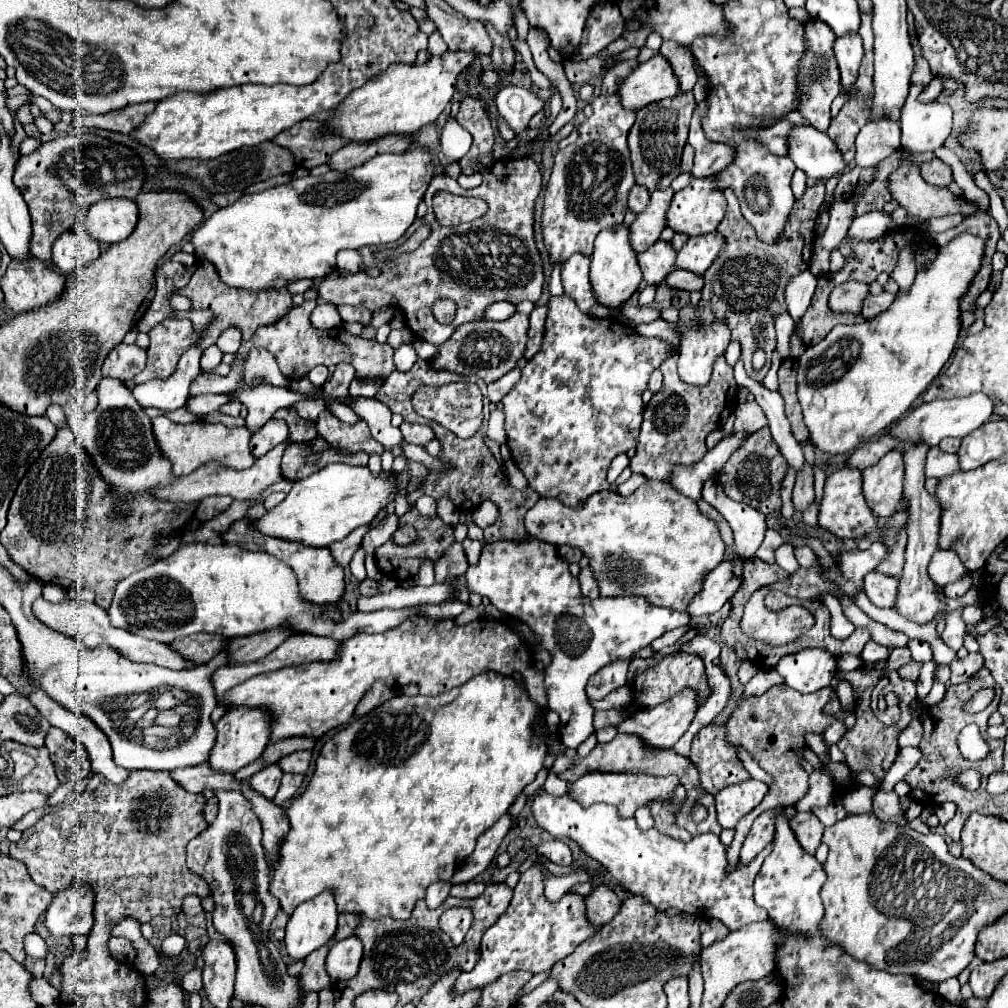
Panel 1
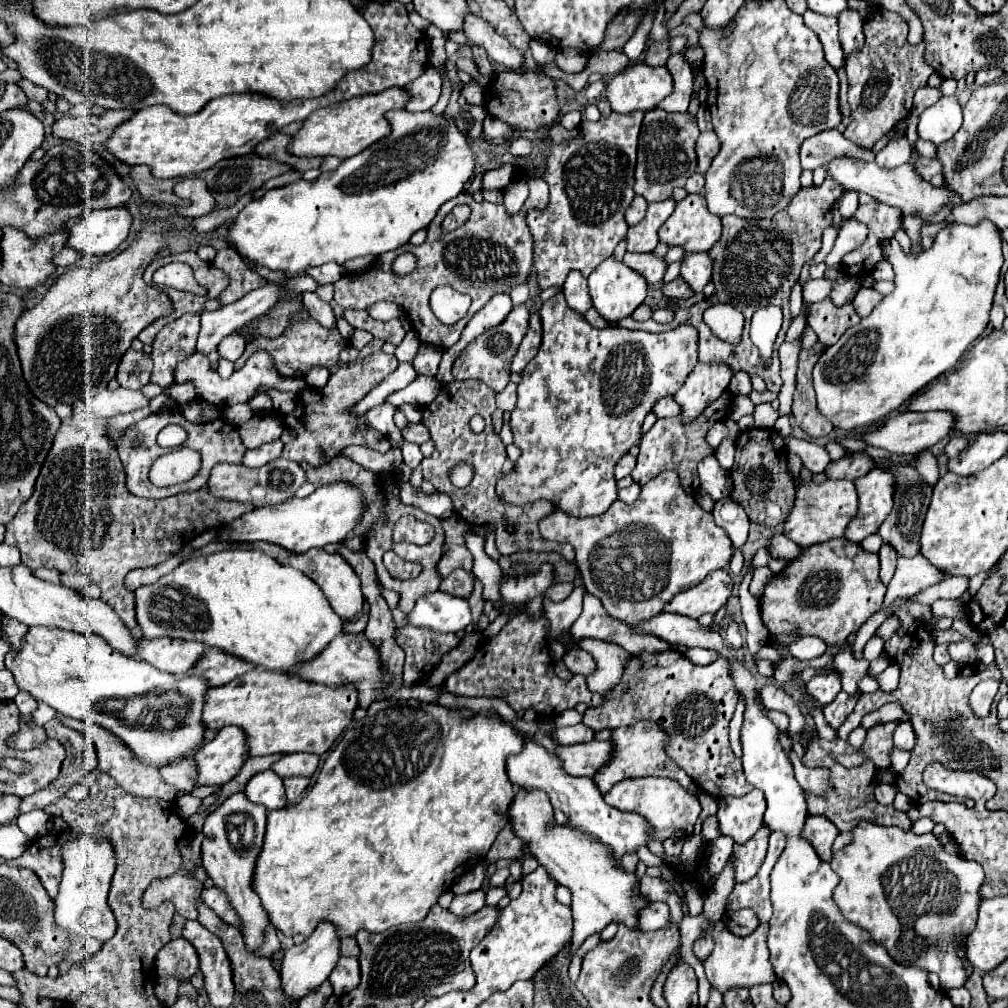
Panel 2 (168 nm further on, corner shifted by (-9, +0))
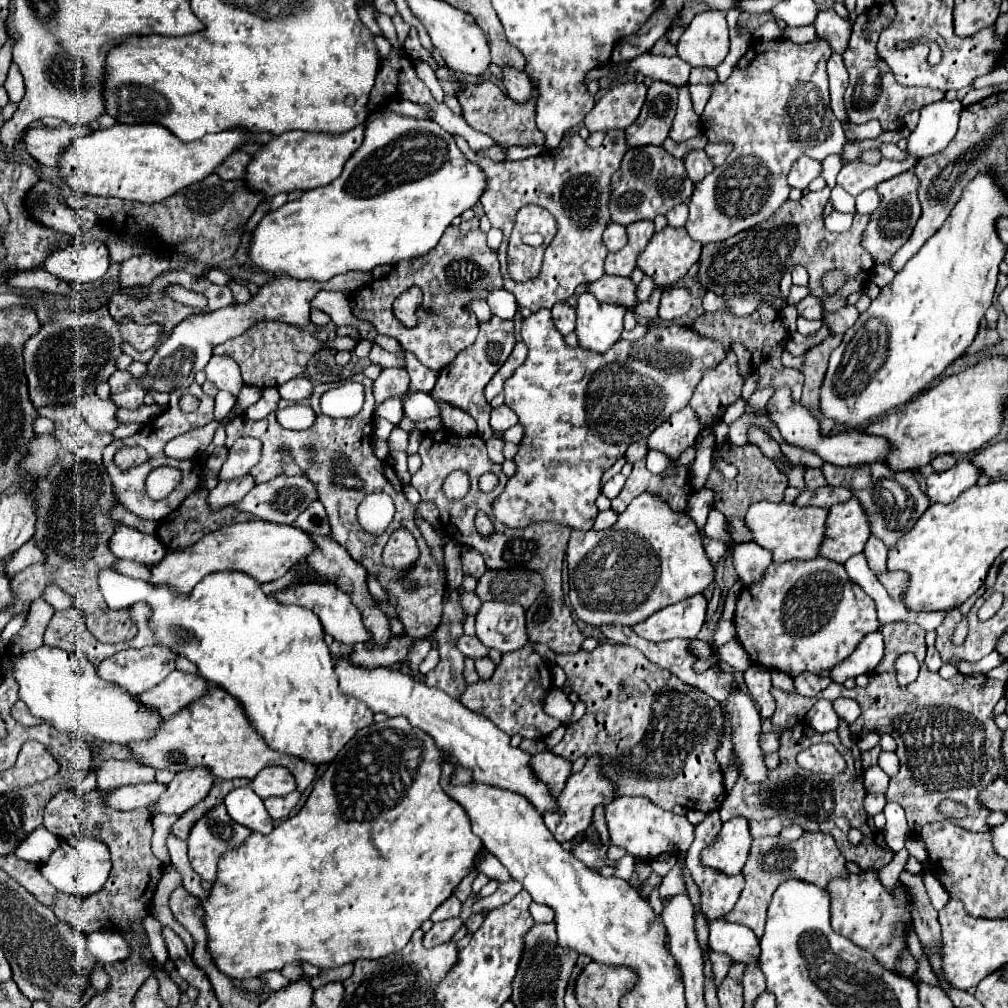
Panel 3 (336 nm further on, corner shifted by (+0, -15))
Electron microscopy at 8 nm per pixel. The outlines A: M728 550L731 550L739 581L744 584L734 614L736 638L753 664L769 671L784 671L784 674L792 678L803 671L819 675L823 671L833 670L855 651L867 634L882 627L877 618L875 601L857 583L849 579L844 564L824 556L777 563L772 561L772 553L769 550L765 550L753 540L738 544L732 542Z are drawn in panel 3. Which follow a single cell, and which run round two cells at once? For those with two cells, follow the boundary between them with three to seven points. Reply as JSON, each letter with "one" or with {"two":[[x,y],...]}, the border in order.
{"A":{"two":[[774,562],[766,569],[758,581],[744,586]]}}

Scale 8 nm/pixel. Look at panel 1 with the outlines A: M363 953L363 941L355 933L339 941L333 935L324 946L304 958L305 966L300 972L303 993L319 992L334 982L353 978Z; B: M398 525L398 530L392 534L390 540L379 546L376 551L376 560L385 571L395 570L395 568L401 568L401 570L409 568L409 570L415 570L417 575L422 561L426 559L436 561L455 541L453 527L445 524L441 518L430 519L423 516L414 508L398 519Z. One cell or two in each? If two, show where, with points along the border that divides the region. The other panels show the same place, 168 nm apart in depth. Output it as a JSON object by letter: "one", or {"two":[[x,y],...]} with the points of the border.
{"A":{"two":[[336,941],[329,948],[325,956],[325,969],[332,982]]},"B":{"two":[[399,526],[409,525],[415,531],[415,537],[403,544],[391,538]]}}

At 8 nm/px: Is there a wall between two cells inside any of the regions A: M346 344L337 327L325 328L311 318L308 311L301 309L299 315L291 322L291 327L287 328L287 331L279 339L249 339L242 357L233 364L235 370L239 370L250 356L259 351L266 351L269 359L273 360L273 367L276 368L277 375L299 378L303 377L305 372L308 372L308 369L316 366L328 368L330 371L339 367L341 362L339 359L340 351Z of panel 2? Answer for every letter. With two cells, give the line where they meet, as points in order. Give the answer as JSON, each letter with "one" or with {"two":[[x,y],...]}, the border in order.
{"A":"one"}

